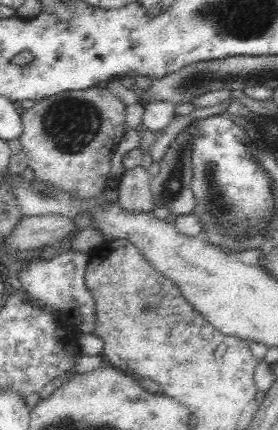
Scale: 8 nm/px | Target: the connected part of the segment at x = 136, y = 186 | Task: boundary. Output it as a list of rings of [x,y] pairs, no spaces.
[[[141,165],[127,169],[117,181],[119,205],[133,212],[149,212],[155,207],[155,195],[151,191],[151,176],[153,171]]]

